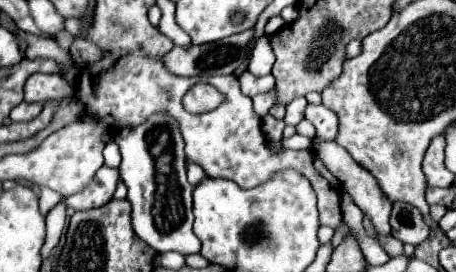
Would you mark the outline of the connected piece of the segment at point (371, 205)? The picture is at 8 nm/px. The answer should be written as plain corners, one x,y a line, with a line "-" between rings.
318,141
318,143
316,143
316,155
318,155
318,159
328,167
328,171
342,183
344,191
354,199
354,203
372,219
376,231
380,231
382,235
388,235
388,233
390,233
390,223
388,223
388,219
390,219
390,209
392,209
392,205
390,205
390,201
384,197
384,193
380,191
376,179
374,179
364,167
360,167
360,165
348,155
348,151
346,151
344,147
340,147
338,143

